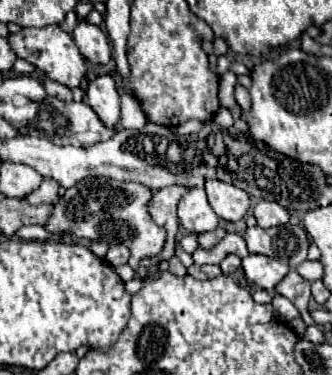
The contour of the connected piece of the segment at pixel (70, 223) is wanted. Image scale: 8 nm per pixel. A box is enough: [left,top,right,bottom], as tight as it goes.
[46,178,166,268]

